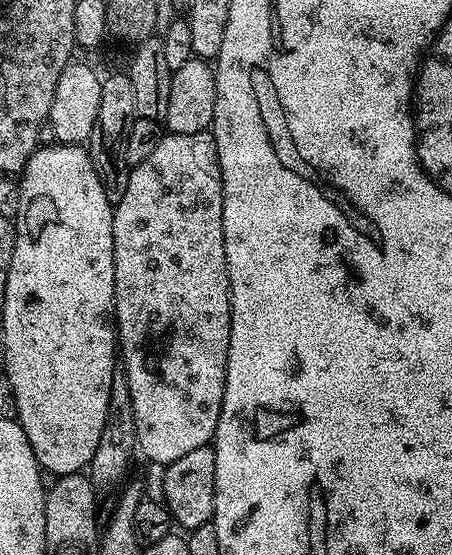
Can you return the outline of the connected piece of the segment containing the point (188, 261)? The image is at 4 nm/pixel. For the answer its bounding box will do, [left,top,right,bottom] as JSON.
[113,131,231,464]

